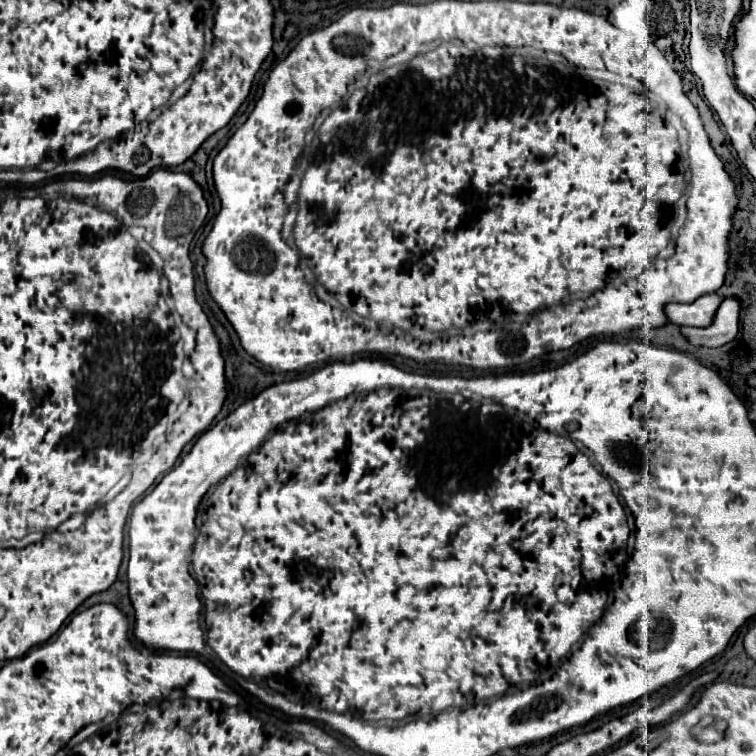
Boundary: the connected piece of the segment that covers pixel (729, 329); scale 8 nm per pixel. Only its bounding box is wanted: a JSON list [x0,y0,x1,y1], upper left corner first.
[681,297,741,347]

